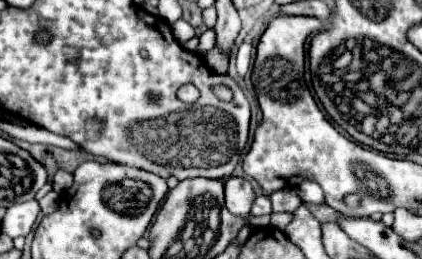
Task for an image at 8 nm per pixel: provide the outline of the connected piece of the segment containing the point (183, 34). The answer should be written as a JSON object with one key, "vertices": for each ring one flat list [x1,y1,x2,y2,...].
{"vertices":[[178,19,174,25,172,25,172,33,176,37,178,43,186,43,188,39,194,37,194,29,184,21,184,19]]}

